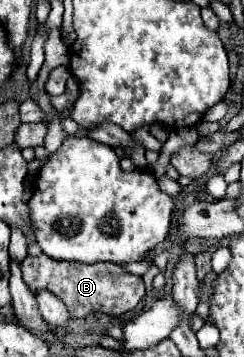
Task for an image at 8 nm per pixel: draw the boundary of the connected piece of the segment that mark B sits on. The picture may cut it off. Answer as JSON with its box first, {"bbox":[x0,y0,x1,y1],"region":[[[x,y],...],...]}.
{"bbox":[21,255,145,317],"region":[[[27,255],[21,263],[25,283],[31,289],[49,289],[55,293],[69,309],[71,317],[85,317],[91,311],[103,311],[103,313],[113,313],[121,315],[131,311],[141,297],[145,295],[145,285],[143,279],[137,275],[131,275],[123,271],[121,265],[115,263],[71,263],[71,261],[53,261],[47,255]]]}

